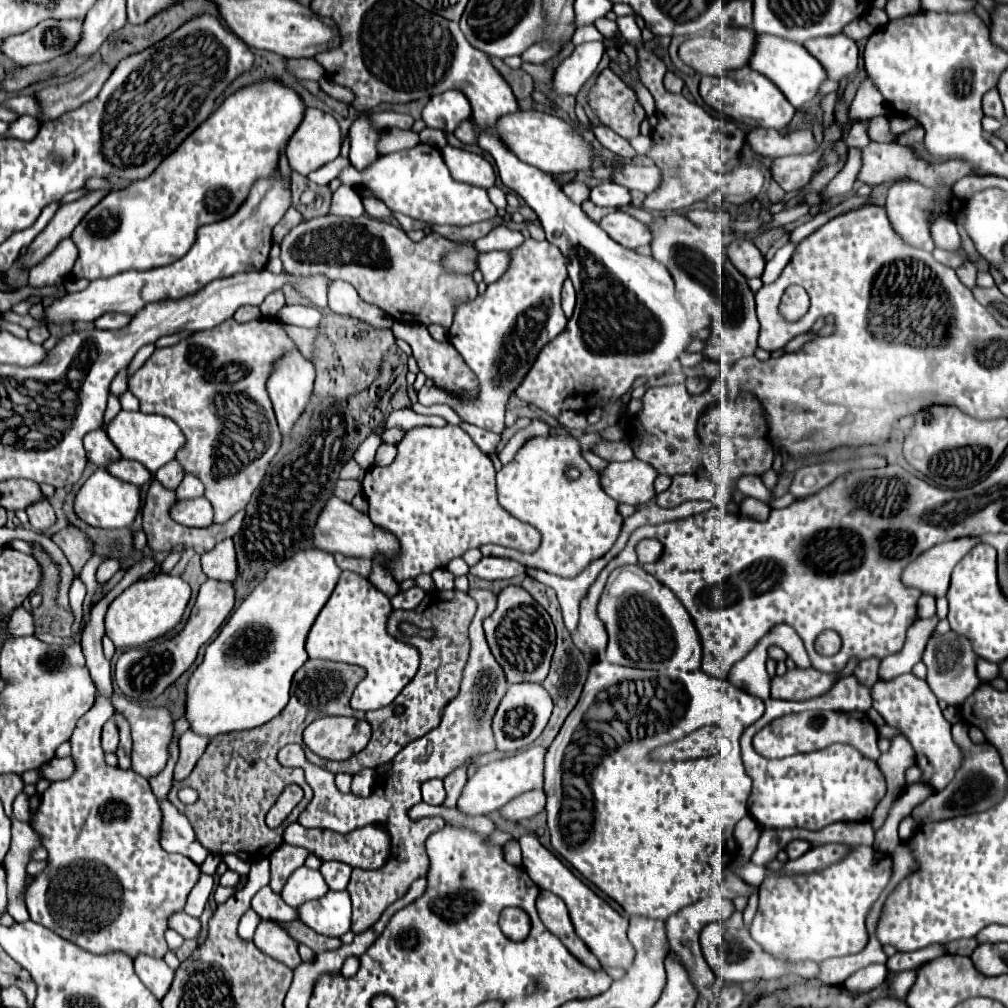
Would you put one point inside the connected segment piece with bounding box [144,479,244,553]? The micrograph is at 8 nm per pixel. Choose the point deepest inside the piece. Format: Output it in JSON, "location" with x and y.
{"location":[163,533]}

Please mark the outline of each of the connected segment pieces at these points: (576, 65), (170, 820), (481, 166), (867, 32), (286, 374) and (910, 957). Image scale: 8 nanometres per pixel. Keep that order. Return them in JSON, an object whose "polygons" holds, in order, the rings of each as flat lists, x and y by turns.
{"polygons":[[[584,43,572,51,570,57,562,61,562,65,556,69,552,89,560,95,576,97,584,83,596,73,598,63,604,53,604,43]],[[162,807,162,811,164,811,162,847,168,853,182,853,190,857,196,865,200,865,208,857,208,851,196,839,190,821,176,807]],[[452,145,441,149,441,153,444,163,450,169,452,179,464,181,468,185,484,187,484,189,494,185,494,179,496,179,494,169,482,155,476,155,476,153,470,153]],[[860,17,860,19,854,19,852,23,848,23,848,27,844,27,842,33,854,41,860,41,860,39,870,37,874,33,874,27,864,17]],[[292,351,284,359,280,359,278,365,276,365,276,371,270,375,268,395,272,399,274,413,276,413,276,419,278,419,278,425,280,425,280,433,284,437,288,437,292,433,294,423,300,419,304,409,308,407,312,391,314,391,314,381,316,381,314,365,308,359,304,359,298,351]],[[939,944,928,945,920,951,914,951,914,953,896,953,888,959,886,967,890,971,902,971,902,969,918,969,922,965,926,965,928,961,932,959,938,959,938,957,948,953,944,946]]]}

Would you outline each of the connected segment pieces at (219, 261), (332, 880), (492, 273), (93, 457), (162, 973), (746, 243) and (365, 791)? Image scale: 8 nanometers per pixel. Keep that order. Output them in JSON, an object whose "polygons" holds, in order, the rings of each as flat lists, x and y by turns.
{"polygons":[[[280,173,276,179,260,179,244,205,228,219,210,223,198,229,196,241,190,247,190,251,166,265,156,267,148,271,124,271,116,277,108,279,96,279,88,285,88,289,80,293,68,293,60,299,56,299,52,305,44,309,44,315,40,323,44,325,60,325,60,323,74,323,74,321,96,321,100,315,108,311,128,313,136,315,144,305,160,299,180,299,188,293,198,291,198,287,204,287,206,283,220,279,220,277,232,277,242,271,260,271,268,263,270,247,272,247,272,227,282,219,286,209,290,207,290,191,286,183,282,181]],[[326,861,326,863,322,863,320,873,324,875,324,879,332,891,344,891,350,883,352,867,344,865,340,861]],[[508,251,482,253,478,257,478,267,484,273,484,281,486,283,494,283,496,279,500,279,508,271,508,267,510,267,510,253]],[[96,429,96,431,90,431,86,437,84,437,84,449,86,449,86,457,90,463,98,465,98,467,108,467,110,463,122,459,118,447,108,439,106,431,104,429]],[[138,955,134,959,134,969,140,981,158,997,162,999,164,993,168,991,174,971,164,963,164,959,152,959,150,955]],[[740,237,728,245,728,257,744,277,760,277,764,271,764,257,746,237]],[[366,769,360,775,354,775,354,779,352,779,352,793,362,795,362,797,370,795,372,785,374,785,374,775,376,775,374,769]]]}

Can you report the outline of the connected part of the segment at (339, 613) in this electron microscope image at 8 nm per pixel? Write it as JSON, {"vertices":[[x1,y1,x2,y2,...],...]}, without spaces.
{"vertices":[[342,571,332,597,320,611,306,641,306,651,310,659,354,663,366,669,366,677,352,694,352,707,362,711,390,705,418,671,418,651,406,643,392,639,386,633,386,619,390,611,390,599,382,591,366,583,366,579,362,579,360,575]]}

